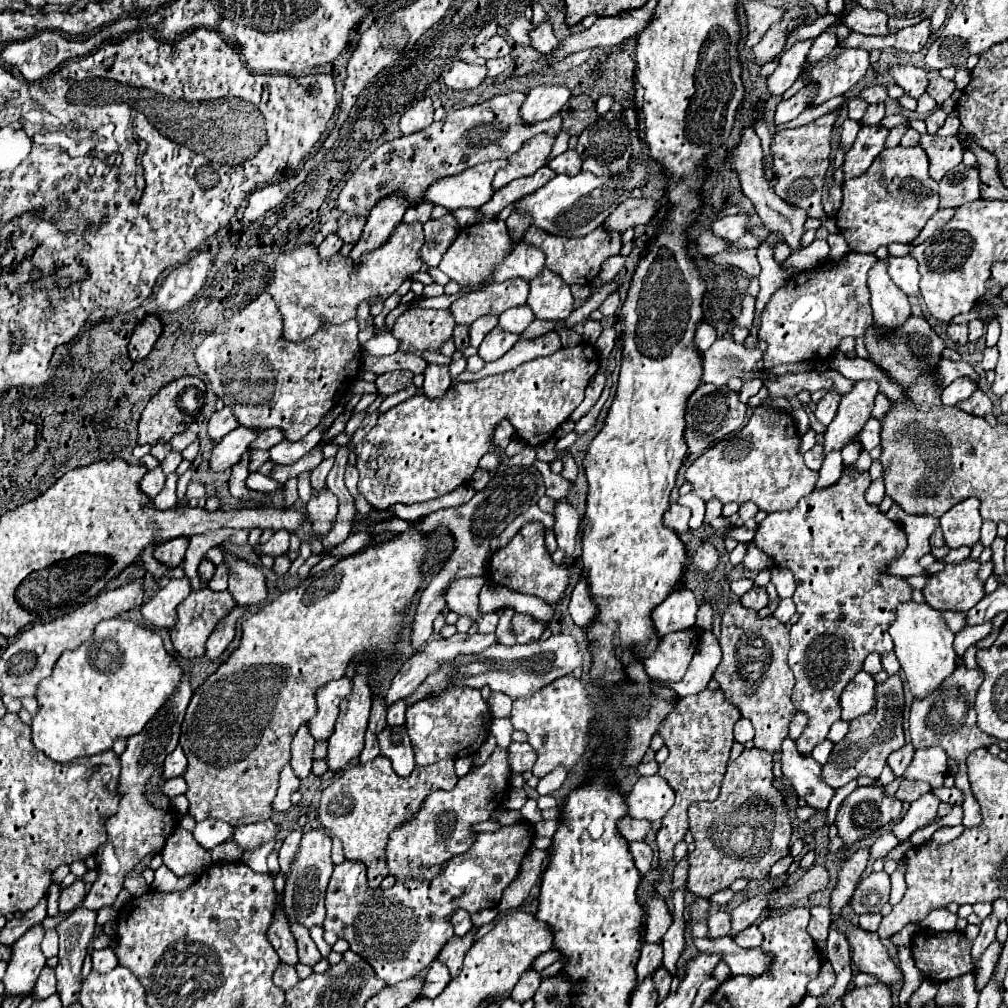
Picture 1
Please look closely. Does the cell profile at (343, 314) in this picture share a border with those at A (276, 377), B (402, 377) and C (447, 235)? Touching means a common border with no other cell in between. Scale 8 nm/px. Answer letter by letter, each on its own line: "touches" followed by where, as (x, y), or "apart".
A: touches (282, 322)
B: apart
C: touches (420, 247)

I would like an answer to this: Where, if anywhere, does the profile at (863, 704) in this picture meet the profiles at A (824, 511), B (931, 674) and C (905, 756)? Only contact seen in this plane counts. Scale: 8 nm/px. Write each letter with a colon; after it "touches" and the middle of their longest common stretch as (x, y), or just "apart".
A: touches (843, 690)
B: apart
C: apart

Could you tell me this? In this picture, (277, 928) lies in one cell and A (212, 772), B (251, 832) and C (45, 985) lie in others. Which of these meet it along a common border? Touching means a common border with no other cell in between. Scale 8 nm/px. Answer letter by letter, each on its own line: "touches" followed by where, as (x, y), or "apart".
A: apart
B: apart
C: apart

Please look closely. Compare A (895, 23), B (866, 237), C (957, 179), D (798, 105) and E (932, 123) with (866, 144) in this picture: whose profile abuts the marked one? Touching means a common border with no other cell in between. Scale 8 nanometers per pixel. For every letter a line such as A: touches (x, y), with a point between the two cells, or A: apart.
A: apart
B: touches (866, 169)
C: apart
D: apart
E: apart

